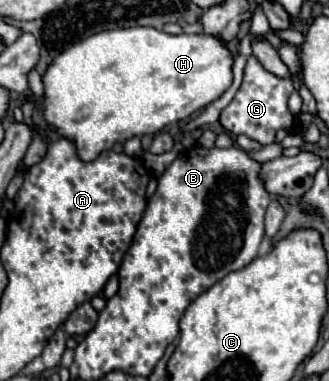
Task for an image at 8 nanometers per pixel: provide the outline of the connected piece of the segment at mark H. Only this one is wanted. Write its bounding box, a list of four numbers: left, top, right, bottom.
[39,27,233,161]

